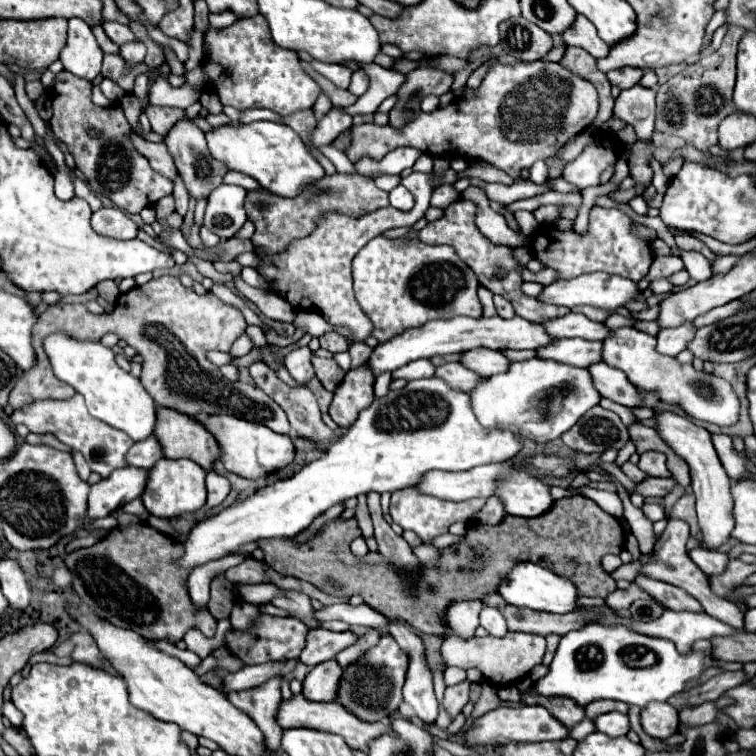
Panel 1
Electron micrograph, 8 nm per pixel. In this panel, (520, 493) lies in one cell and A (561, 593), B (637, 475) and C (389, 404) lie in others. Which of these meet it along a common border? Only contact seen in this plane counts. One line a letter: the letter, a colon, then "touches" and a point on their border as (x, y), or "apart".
A: apart
B: apart
C: touches (498, 479)

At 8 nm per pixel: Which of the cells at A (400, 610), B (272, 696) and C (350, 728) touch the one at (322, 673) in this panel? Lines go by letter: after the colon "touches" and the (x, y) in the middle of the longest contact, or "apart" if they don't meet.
A: apart
B: apart
C: touches (316, 701)

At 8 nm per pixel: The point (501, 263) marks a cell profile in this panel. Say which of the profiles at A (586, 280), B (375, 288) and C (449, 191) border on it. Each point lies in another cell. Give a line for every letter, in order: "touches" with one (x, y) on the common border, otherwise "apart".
A: touches (554, 303)
B: touches (455, 253)
C: touches (452, 201)

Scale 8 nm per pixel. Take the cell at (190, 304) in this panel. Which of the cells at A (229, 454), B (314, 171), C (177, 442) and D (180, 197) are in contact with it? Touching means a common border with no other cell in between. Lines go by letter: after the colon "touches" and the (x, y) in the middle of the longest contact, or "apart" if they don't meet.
A: touches (245, 419)
B: apart
C: touches (177, 411)
D: apart

